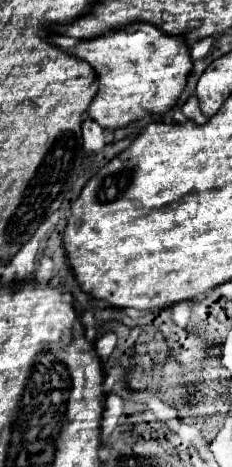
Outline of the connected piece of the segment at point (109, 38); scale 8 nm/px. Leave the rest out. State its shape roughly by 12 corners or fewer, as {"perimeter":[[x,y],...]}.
{"perimeter":[[135,22],[81,40],[99,92],[87,116],[121,128],[165,114],[193,60]]}

